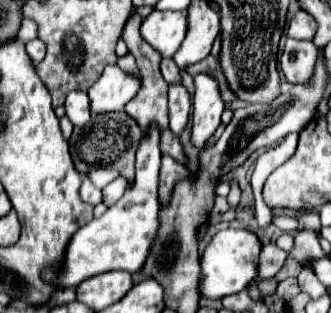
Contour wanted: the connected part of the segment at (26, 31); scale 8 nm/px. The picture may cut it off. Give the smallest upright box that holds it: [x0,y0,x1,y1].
[19,18,37,44]

